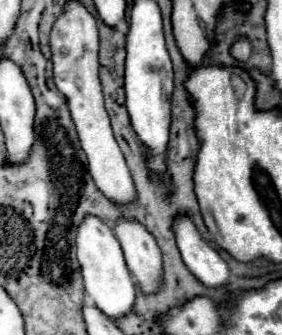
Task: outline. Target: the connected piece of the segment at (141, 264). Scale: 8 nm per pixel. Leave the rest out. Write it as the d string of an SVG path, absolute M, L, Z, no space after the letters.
M119 219L113 223L113 231L125 253L127 267L137 283L137 289L145 295L153 295L163 287L163 261L161 251L137 221Z

